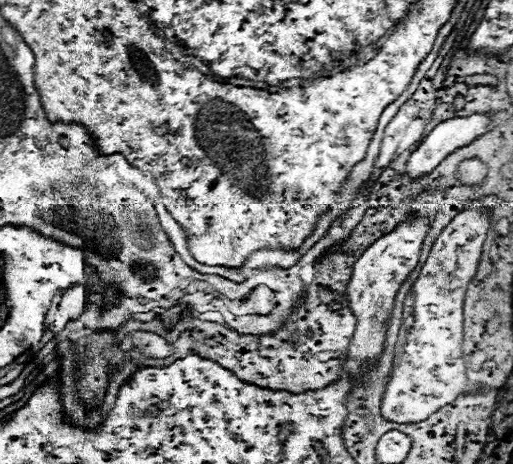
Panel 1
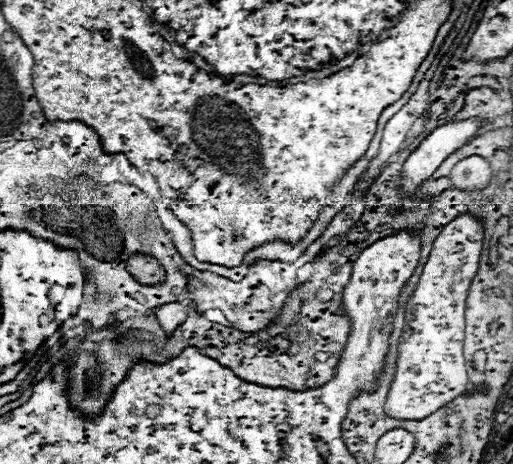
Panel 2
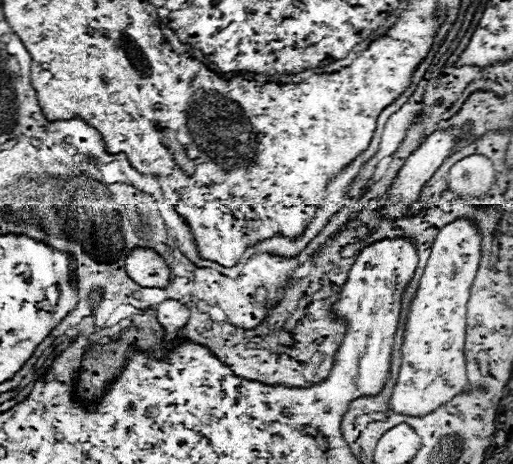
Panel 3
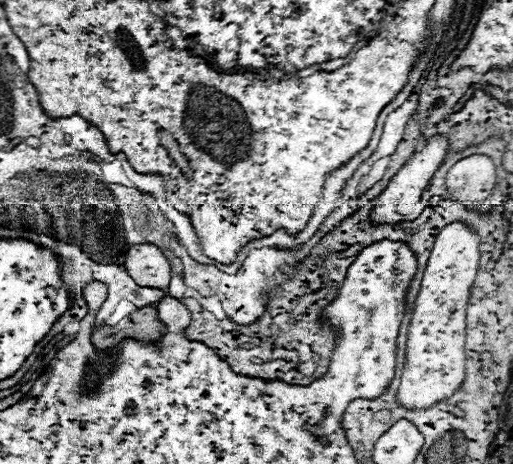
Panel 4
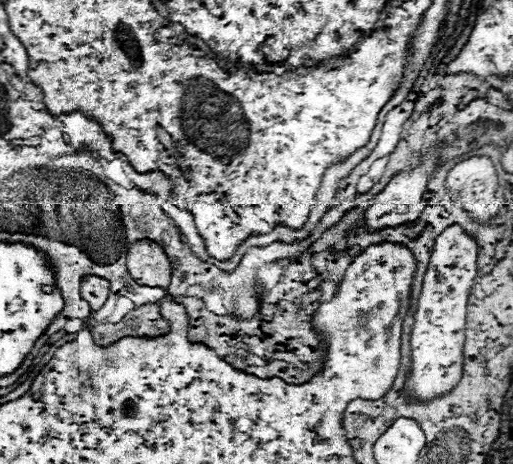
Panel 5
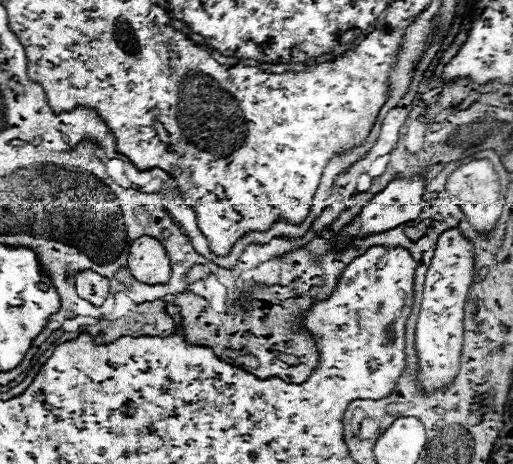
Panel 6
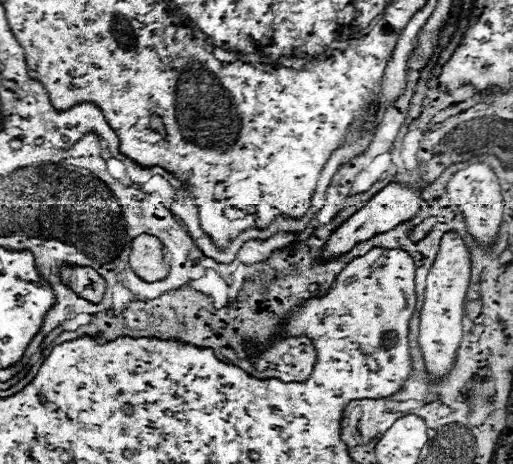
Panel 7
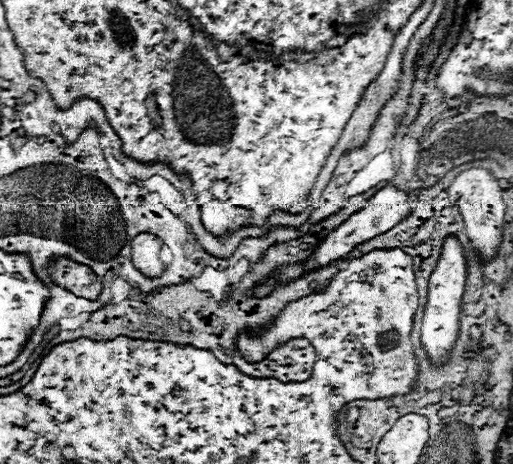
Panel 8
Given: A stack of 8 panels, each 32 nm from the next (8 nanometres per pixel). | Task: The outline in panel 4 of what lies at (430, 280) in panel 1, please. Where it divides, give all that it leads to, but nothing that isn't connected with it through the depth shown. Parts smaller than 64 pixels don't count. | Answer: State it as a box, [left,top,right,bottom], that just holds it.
[396,224,478,408]

